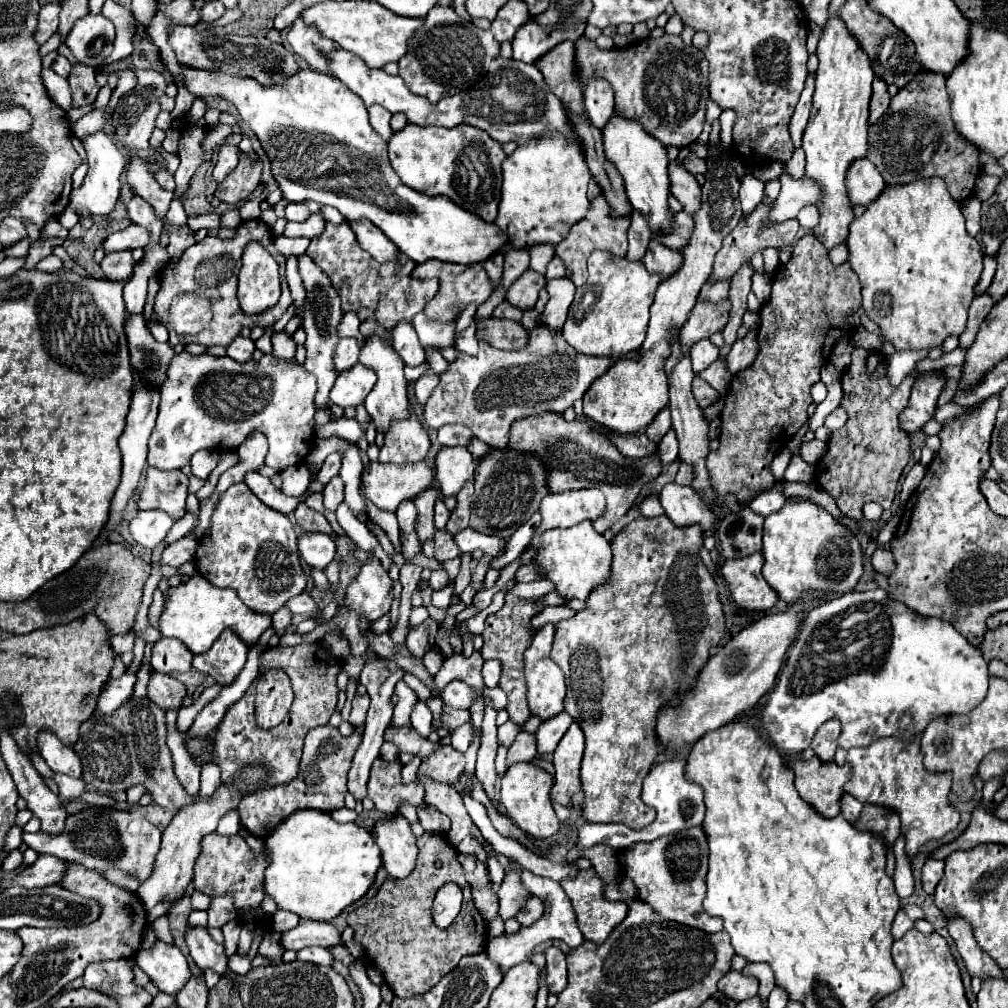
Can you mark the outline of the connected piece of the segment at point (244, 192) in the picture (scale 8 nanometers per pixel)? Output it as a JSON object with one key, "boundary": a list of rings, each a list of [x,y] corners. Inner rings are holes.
{"boundary":[[[242,153],[242,163],[232,171],[230,177],[226,177],[214,197],[218,197],[222,203],[238,205],[248,199],[248,195],[258,187],[260,183],[260,161],[252,161],[246,153]]]}

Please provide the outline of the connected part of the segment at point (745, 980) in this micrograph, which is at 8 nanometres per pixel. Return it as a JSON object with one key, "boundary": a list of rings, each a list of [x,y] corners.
{"boundary":[[[730,971],[718,981],[718,991],[740,1003],[752,999],[758,993],[758,979],[746,977],[740,971]]]}

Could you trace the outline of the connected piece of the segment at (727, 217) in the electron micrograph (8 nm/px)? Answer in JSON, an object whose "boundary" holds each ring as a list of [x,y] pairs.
{"boundary":[[[726,109],[720,115],[722,123],[722,145],[710,147],[708,173],[706,173],[706,185],[702,187],[702,207],[694,215],[694,235],[690,237],[690,245],[682,249],[684,265],[666,281],[660,283],[656,291],[656,299],[650,307],[650,323],[648,323],[648,335],[646,341],[640,347],[640,357],[636,363],[632,361],[618,361],[614,363],[602,377],[598,377],[590,389],[584,395],[584,415],[604,427],[610,427],[616,433],[640,433],[644,431],[652,419],[668,405],[668,379],[664,373],[664,361],[670,355],[670,343],[668,339],[676,335],[682,327],[682,321],[686,321],[686,315],[698,301],[700,287],[708,281],[714,257],[722,247],[724,237],[736,227],[736,223],[742,219],[742,207],[738,199],[738,187],[740,181],[732,169],[732,159],[726,155],[732,147],[732,125],[734,125],[734,111]]]}

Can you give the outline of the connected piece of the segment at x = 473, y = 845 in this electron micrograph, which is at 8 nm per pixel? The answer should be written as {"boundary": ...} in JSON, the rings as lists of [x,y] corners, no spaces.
{"boundary":[[[466,837],[466,839],[458,845],[458,851],[460,851],[460,853],[472,853],[474,857],[482,857],[482,863],[484,863],[484,865],[488,863],[488,855],[486,855],[486,851],[484,851],[472,837]]]}

